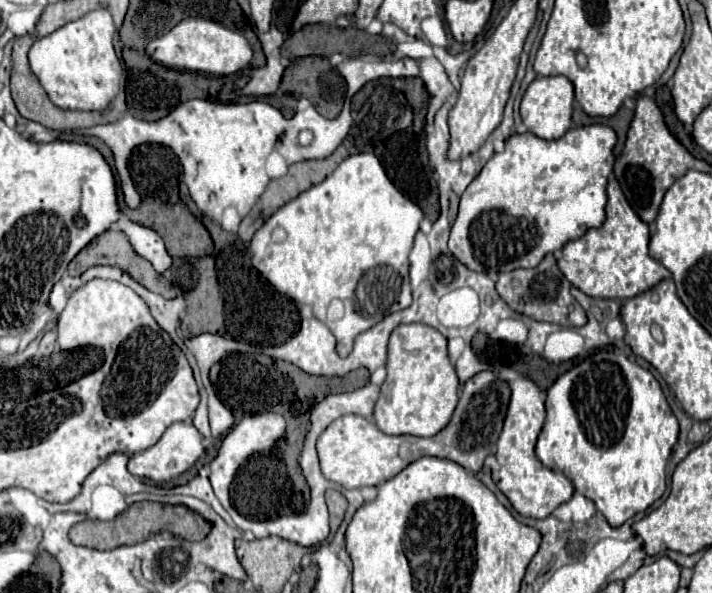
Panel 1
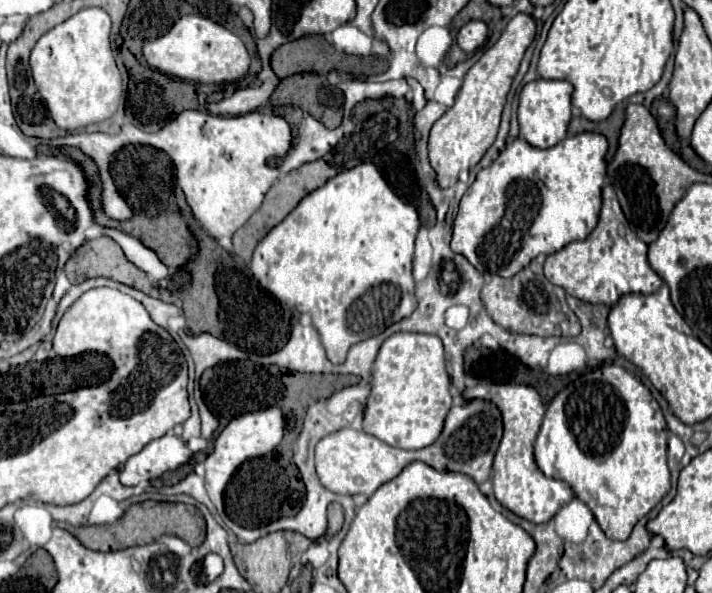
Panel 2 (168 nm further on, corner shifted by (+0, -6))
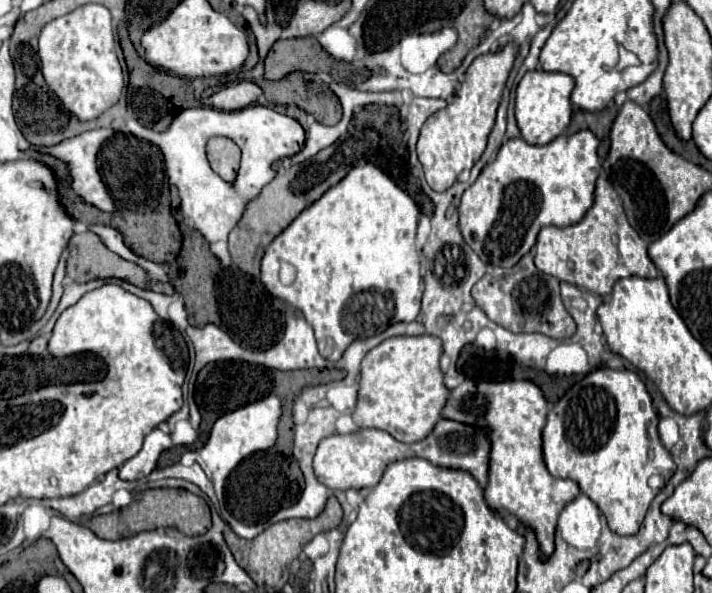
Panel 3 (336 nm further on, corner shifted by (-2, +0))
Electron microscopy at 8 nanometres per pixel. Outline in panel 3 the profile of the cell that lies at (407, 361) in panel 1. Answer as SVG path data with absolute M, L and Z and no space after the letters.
M395 336L369 350L361 362L361 374L359 374L361 380L359 380L357 406L353 410L353 422L359 428L385 430L395 440L407 444L423 440L433 430L433 424L437 424L437 420L441 418L441 408L445 406L445 400L449 396L449 390L443 384L439 356L441 356L441 340L437 336Z

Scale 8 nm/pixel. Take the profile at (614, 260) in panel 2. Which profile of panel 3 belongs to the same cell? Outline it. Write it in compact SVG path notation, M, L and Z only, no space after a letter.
M605 174L597 178L595 200L583 220L565 228L541 228L535 244L535 266L545 274L555 276L557 280L569 282L573 286L583 286L599 296L607 296L619 278L657 276L657 268L647 254L647 242L641 240L639 234L629 226L621 198Z

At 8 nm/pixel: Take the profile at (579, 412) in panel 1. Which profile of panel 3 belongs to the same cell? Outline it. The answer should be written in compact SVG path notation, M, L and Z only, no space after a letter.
M599 368L579 380L547 415L543 456L549 472L555 478L575 480L619 536L639 532L647 508L657 496L647 480L653 474L671 478L675 472L675 462L659 440L657 422L659 416L639 376L609 368Z

